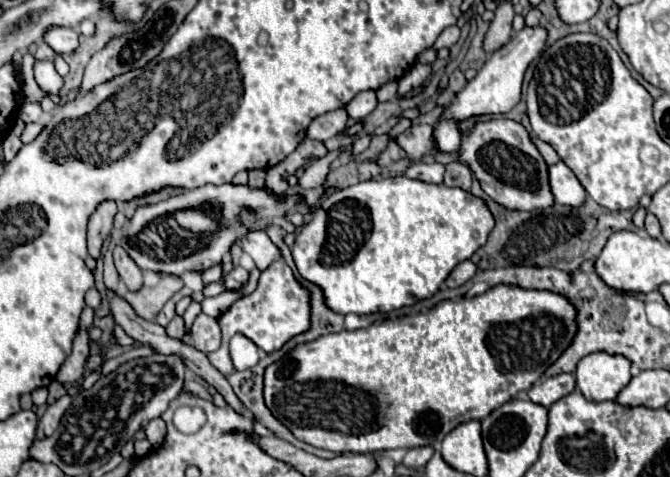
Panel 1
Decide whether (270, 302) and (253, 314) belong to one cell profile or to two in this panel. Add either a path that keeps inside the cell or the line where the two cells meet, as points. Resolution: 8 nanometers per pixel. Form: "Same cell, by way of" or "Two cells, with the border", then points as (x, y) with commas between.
Same cell, by way of (261, 309)

